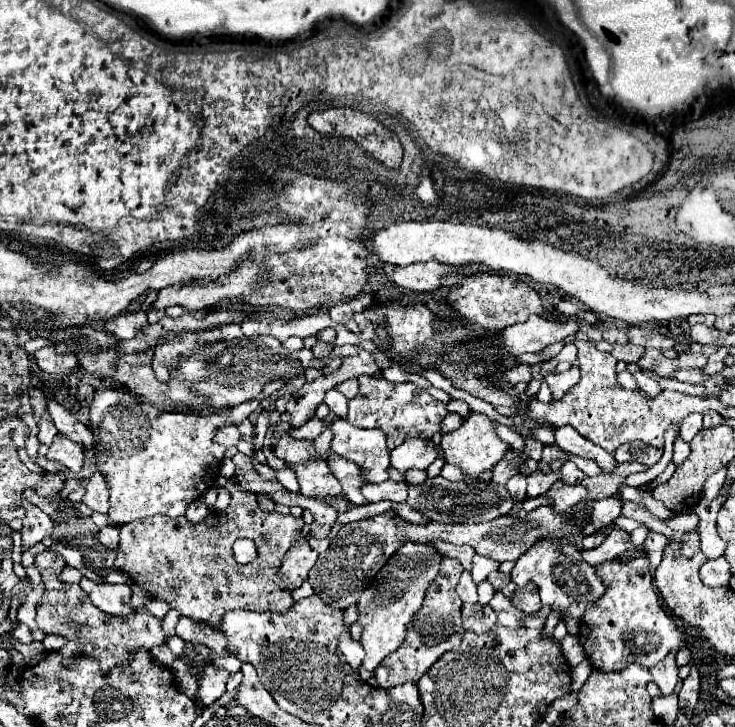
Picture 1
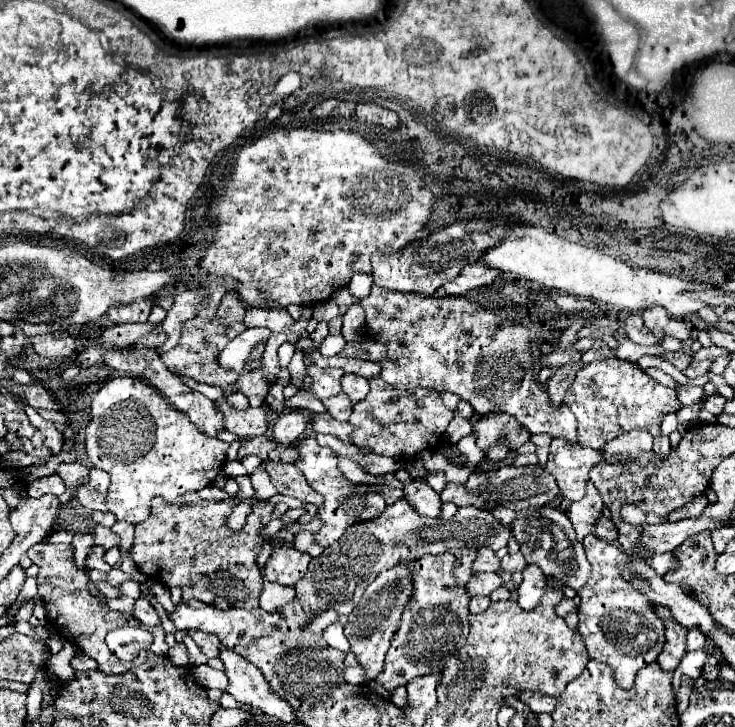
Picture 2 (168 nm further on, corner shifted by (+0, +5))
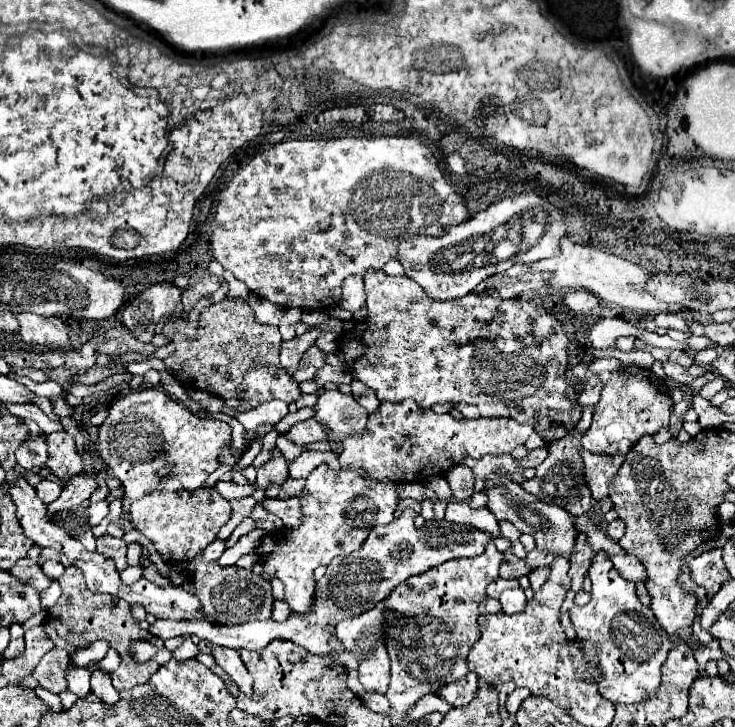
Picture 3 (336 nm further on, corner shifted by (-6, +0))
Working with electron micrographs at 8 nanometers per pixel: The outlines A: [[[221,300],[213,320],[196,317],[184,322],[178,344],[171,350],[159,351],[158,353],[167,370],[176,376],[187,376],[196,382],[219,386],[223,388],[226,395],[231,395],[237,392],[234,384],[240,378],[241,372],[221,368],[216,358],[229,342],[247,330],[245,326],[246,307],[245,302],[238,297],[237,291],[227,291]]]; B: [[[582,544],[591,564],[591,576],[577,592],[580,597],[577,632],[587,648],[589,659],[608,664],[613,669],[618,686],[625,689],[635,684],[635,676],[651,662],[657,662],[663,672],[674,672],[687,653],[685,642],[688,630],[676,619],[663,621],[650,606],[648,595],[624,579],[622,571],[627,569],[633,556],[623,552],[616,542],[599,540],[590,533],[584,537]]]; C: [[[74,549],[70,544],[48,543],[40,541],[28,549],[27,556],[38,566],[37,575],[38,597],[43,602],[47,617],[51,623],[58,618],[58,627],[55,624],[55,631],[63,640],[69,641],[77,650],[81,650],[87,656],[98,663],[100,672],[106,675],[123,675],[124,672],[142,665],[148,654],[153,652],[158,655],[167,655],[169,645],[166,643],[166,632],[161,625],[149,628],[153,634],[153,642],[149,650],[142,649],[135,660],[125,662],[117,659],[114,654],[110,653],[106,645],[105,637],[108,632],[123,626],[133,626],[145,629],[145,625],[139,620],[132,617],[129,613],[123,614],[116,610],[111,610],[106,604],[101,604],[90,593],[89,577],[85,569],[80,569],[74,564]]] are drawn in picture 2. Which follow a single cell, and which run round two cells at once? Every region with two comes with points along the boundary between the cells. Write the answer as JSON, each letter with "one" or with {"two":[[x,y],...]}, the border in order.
{"A":"one","B":{"two":[[665,621],[664,642],[657,656],[657,661]]},"C":"one"}

